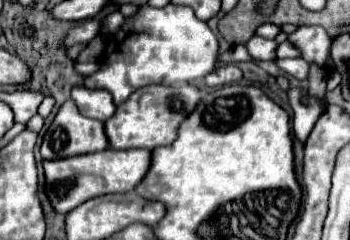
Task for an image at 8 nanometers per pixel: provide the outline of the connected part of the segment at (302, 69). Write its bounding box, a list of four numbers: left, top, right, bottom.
[278,58,310,80]

